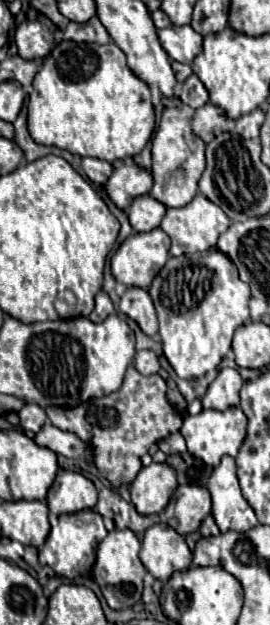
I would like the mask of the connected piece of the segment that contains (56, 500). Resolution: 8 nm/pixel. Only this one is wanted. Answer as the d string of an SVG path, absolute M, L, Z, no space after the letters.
M61 472L47 494L47 502L55 516L75 514L79 510L91 510L97 504L97 490L79 472Z

